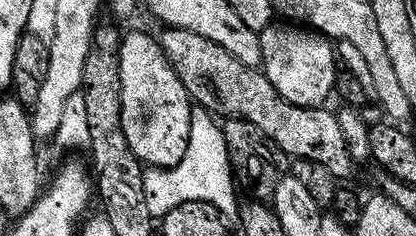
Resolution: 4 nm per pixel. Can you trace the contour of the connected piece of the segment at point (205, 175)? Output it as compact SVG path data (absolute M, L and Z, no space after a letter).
M193 111L189 115L189 142L183 159L168 167L149 167L144 170L143 187L147 206L153 215L171 211L184 201L206 201L218 209L226 219L236 218L239 197L233 194L235 174L229 164L229 152L225 146L225 130L218 118L208 111Z

